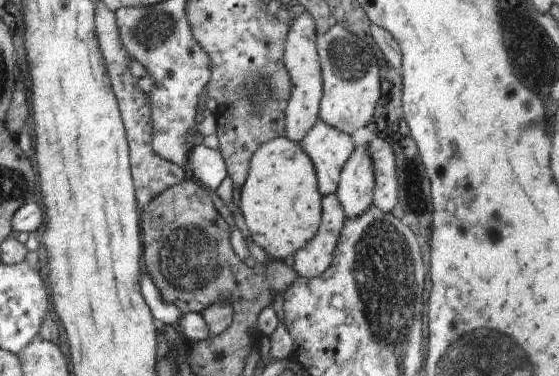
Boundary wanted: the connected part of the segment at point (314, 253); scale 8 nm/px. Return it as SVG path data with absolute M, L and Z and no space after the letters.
M336 194L325 196L325 220L321 220L315 237L289 261L300 277L321 276L332 267L333 252L346 220Z

